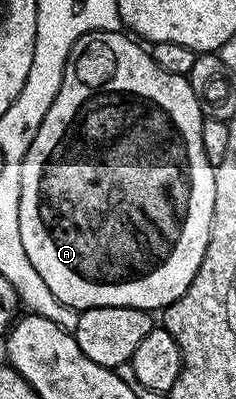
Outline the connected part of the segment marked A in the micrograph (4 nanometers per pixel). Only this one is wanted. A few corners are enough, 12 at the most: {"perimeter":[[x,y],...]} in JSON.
{"perimeter":[[73,45],[21,165],[64,306],[161,312],[215,168],[188,77]]}

